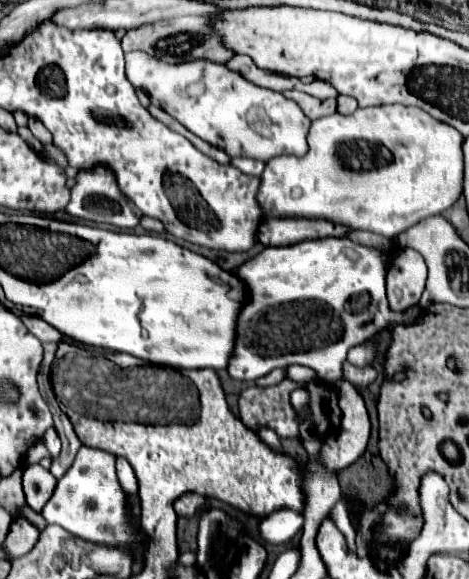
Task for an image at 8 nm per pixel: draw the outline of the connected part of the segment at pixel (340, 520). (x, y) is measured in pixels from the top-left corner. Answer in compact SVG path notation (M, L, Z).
M339 501L333 509L331 509L331 519L335 521L335 525L341 529L341 533L347 537L347 545L353 553L357 553L357 543L355 543L355 537L357 537L357 531L353 529L351 525L351 519L349 519L349 513L345 511L345 505L343 501Z

